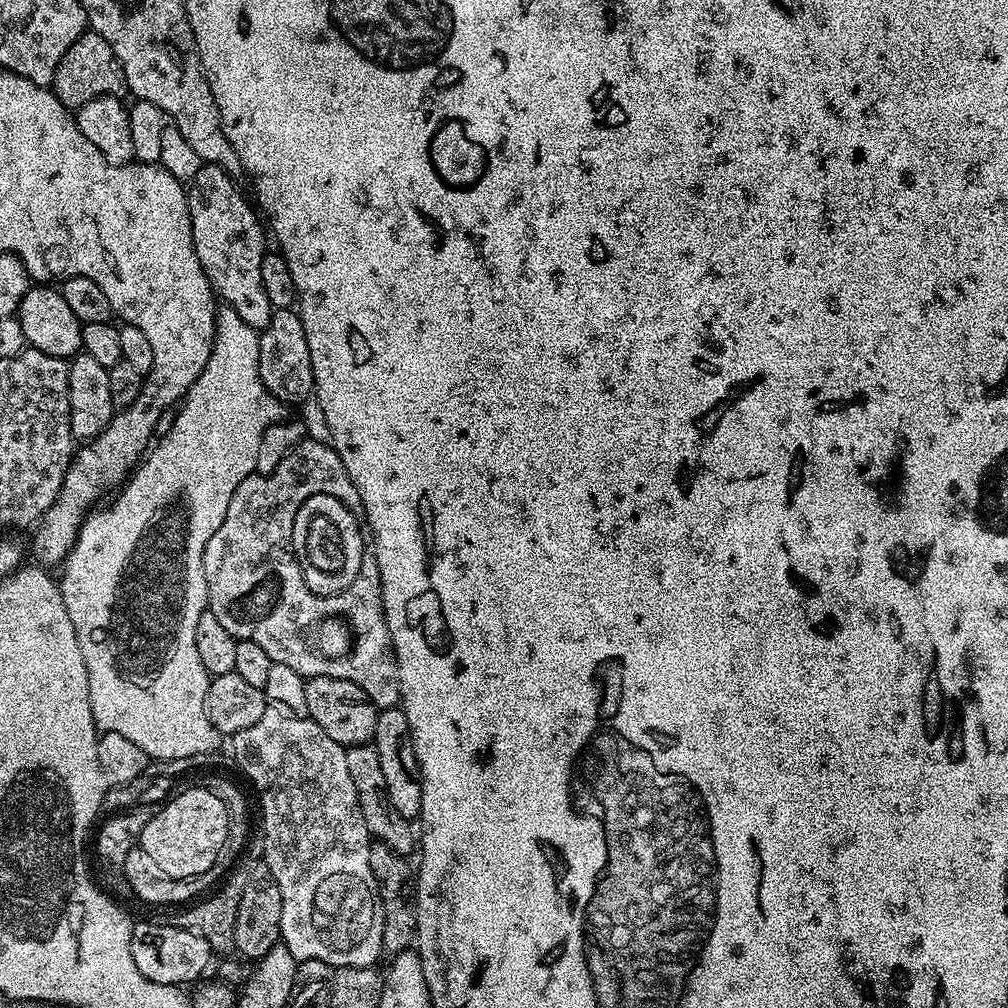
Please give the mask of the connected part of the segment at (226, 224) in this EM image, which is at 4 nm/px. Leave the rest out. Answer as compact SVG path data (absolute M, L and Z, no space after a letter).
M204 164L200 167L186 188L188 208L192 211L192 241L198 262L212 283L213 292L242 317L242 322L251 328L263 330L274 311L270 298L266 298L260 269L266 251L266 228L257 209L250 200L248 205L247 198L240 193L236 183L218 166Z

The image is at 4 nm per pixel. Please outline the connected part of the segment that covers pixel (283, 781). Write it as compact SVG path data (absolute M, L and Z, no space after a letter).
M270 706L262 714L254 726L246 730L238 730L230 737L232 744L232 756L236 759L236 764L252 779L252 784L256 787L256 792L260 795L258 804L263 809L265 815L265 862L274 876L274 882L278 884L281 891L281 922L279 939L290 950L290 954L297 962L301 960L321 960L331 964L333 969L349 968L358 966L359 968L371 968L377 962L376 959L384 952L382 934L384 933L384 903L380 897L380 891L376 885L374 874L370 870L370 837L368 827L362 818L362 810L358 802L358 794L354 790L354 782L350 778L350 769L346 766L346 749L344 745L334 742L318 722L309 720L302 716L293 716L285 708Z

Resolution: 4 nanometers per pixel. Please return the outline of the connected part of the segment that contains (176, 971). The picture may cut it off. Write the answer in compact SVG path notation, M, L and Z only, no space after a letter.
M148 918L141 924L139 921L132 925L132 953L134 966L142 970L147 980L177 986L188 986L199 981L207 973L204 971L207 970L208 963L214 959L212 947L206 938L194 934L189 928L158 925Z

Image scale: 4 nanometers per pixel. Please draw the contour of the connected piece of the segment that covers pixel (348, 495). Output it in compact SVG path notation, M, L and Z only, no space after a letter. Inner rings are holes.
M304 438L286 453L272 473L253 474L241 482L230 498L230 506L226 506L226 518L222 518L222 526L218 526L210 542L206 542L204 573L208 587L207 611L212 612L214 618L218 618L218 622L222 622L222 626L226 626L226 630L230 630L230 634L237 640L258 642L258 646L262 646L262 650L270 654L272 663L290 666L290 670L298 670L298 674L305 678L346 678L346 682L358 685L371 698L377 709L397 707L400 704L400 671L388 623L384 617L382 586L375 551L365 551L358 578L354 578L354 582L339 596L319 596L310 591L304 581L300 563L296 561L296 551L292 548L294 518L302 502L306 502L306 498L314 494L340 497L356 520L364 520L362 498L358 498L358 490L354 482L350 482L350 474L346 474L342 458L338 458L335 448L325 441L323 444L320 440ZM333 614L342 614L351 629L351 651L336 659L328 659L316 650L304 652L304 628L311 629L314 622Z

